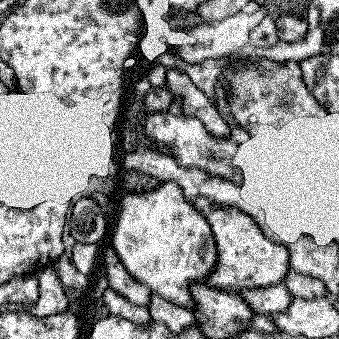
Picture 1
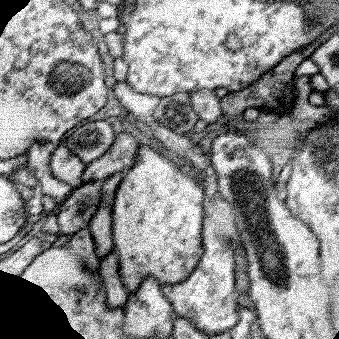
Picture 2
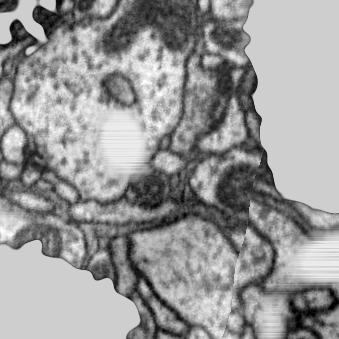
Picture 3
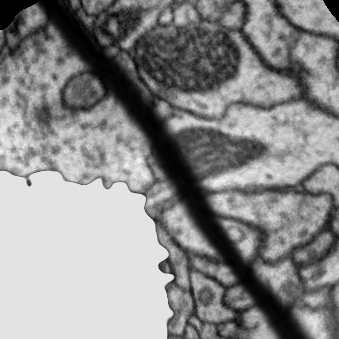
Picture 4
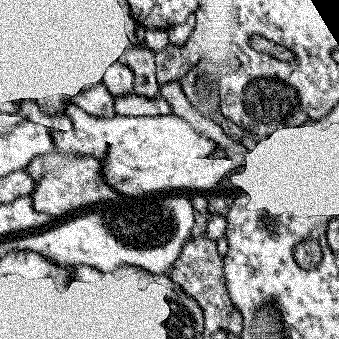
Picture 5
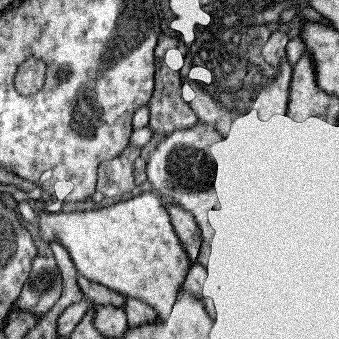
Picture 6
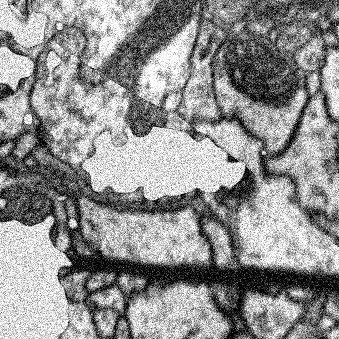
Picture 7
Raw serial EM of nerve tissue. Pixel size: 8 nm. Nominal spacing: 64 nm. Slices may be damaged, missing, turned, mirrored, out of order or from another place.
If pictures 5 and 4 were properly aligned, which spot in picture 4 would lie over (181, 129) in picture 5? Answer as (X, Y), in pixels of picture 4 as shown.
(177, 241)

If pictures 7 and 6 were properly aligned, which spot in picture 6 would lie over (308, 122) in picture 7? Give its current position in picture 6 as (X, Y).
(290, 96)

